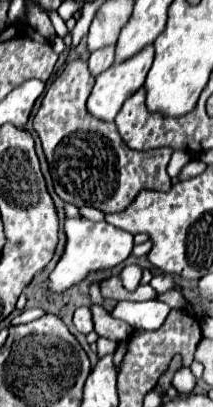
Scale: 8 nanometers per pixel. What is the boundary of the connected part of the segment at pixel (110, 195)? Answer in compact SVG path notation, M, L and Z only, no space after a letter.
M75 59L67 63L65 71L43 95L41 107L33 119L33 129L41 139L55 193L63 201L77 207L89 205L103 213L117 213L131 205L131 201L135 201L143 189L171 189L171 179L165 171L171 159L171 149L159 147L149 151L133 151L119 137L115 123L105 123L97 117L91 117L85 103L93 83L95 77L89 73L85 61Z

